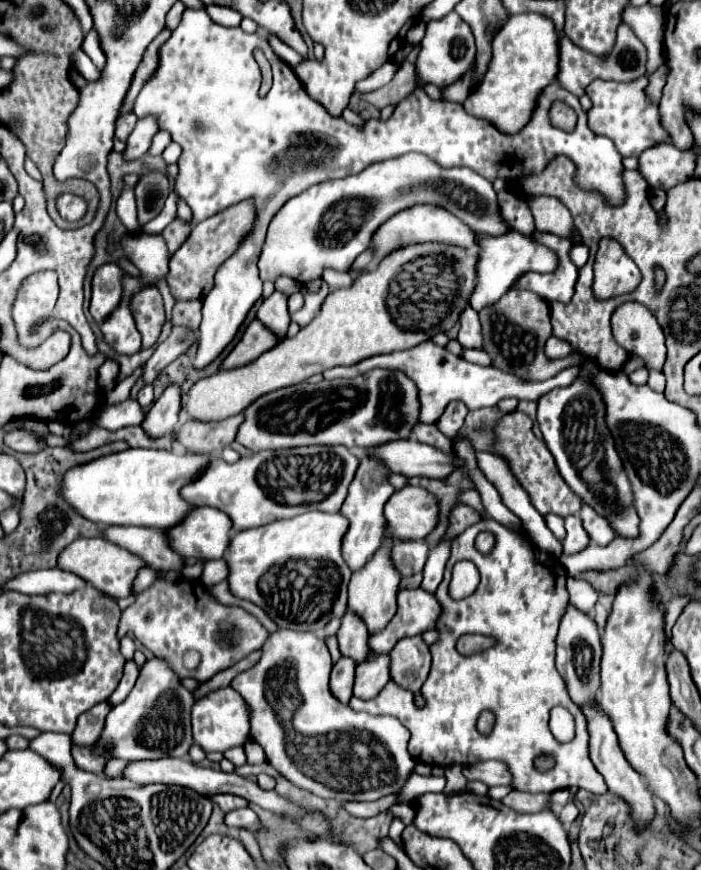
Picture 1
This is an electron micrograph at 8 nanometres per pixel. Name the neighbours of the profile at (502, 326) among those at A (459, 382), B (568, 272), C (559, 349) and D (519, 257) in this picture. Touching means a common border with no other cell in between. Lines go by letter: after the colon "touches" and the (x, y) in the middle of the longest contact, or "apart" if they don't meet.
A: touches (533, 380)
B: touches (533, 293)
C: touches (555, 358)
D: touches (496, 302)

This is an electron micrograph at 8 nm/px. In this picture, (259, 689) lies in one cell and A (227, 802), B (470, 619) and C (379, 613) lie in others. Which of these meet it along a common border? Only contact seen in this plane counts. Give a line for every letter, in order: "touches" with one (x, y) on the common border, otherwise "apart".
A: apart
B: touches (396, 718)
C: apart

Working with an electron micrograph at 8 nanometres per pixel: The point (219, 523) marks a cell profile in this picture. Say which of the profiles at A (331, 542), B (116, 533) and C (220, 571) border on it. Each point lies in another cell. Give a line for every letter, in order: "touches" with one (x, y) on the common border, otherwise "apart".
A: touches (227, 546)
B: touches (173, 548)
C: touches (214, 559)

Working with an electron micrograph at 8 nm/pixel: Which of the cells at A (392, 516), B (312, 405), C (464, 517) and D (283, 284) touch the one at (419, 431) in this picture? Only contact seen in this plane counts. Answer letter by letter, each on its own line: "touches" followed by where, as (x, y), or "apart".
A: apart
B: touches (413, 427)
C: apart
D: apart

